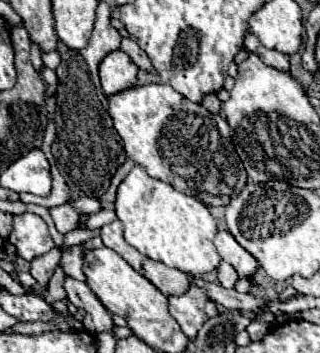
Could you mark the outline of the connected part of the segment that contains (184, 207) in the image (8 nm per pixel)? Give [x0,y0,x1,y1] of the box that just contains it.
[116,164,220,276]

